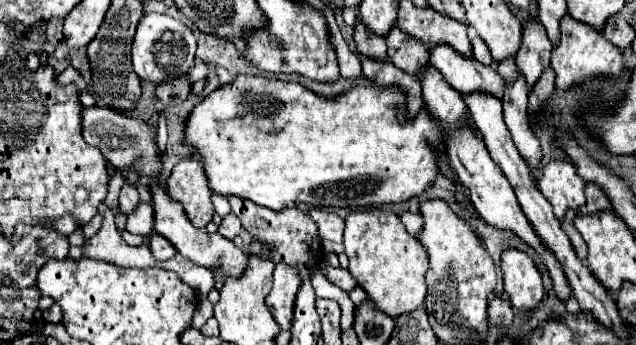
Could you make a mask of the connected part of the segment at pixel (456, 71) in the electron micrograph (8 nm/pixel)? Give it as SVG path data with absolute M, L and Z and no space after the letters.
M439 45L431 51L431 65L459 95L489 93L501 101L505 81L493 67L485 67L475 59L465 59L457 55L455 49L449 49L449 45Z

